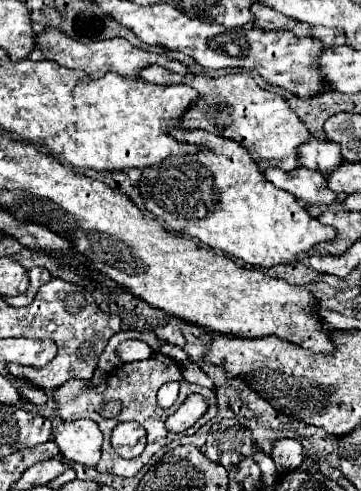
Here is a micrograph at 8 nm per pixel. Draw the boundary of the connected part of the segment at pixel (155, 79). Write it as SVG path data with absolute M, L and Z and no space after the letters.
M159 65L145 67L141 71L141 79L149 81L149 83L185 83L185 75L173 73L169 69L165 69L165 67L159 67Z

